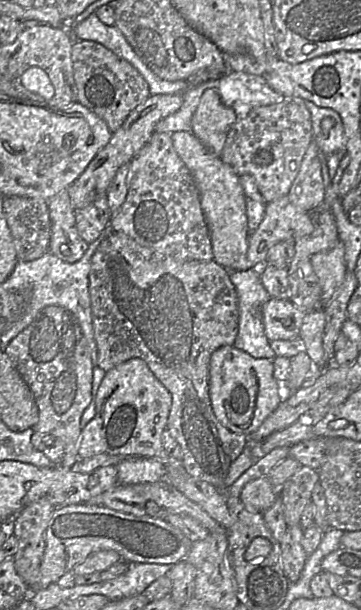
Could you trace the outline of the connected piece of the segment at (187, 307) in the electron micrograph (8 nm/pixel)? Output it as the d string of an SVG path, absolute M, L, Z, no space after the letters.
M112 230L91 258L88 279L97 345L96 366L107 372L131 358L144 360L172 395L169 417L162 434L164 449L180 461L191 476L222 490L231 464L249 445L248 435L230 431L217 419L210 398L211 356L219 348L233 345L238 334L238 297L230 280L230 271L213 260L177 261Z

